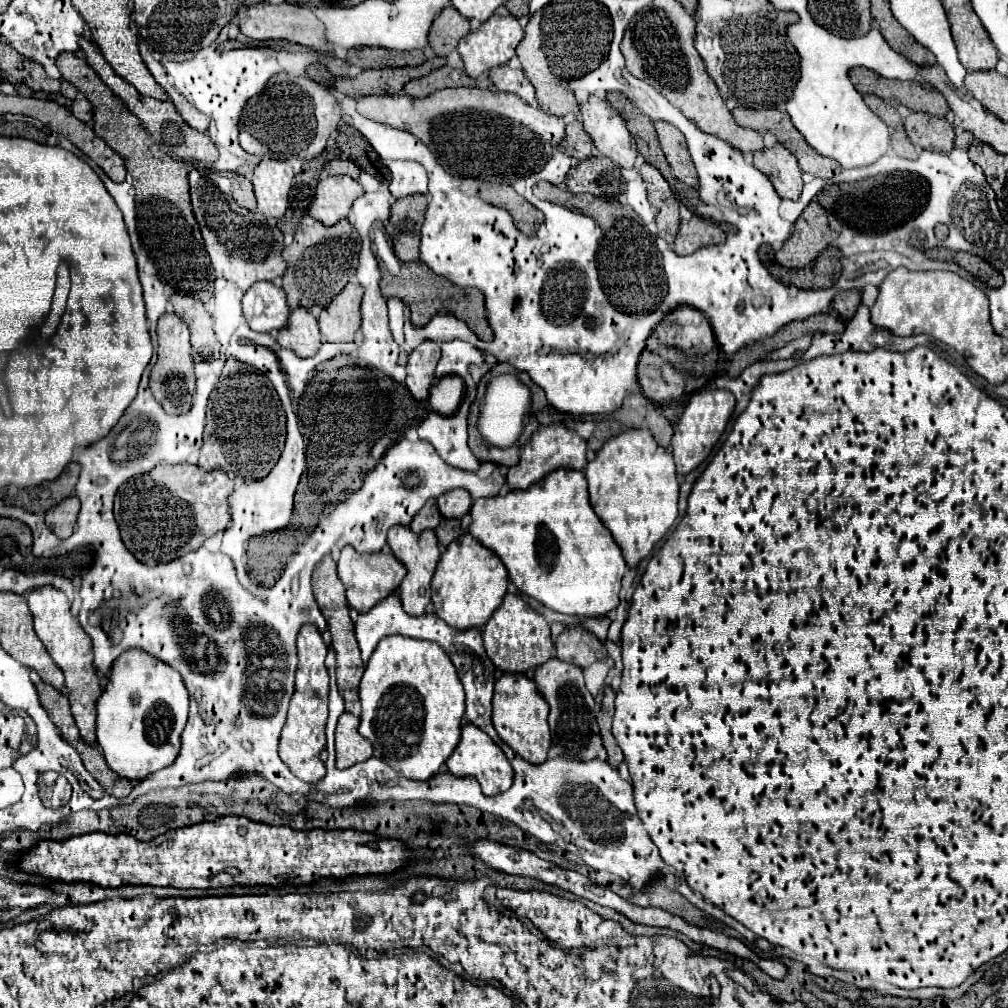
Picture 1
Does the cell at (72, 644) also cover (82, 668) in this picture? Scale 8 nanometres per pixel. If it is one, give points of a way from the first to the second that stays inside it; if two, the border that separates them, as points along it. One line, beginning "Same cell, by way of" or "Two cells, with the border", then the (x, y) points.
Same cell, by way of (74, 659)

